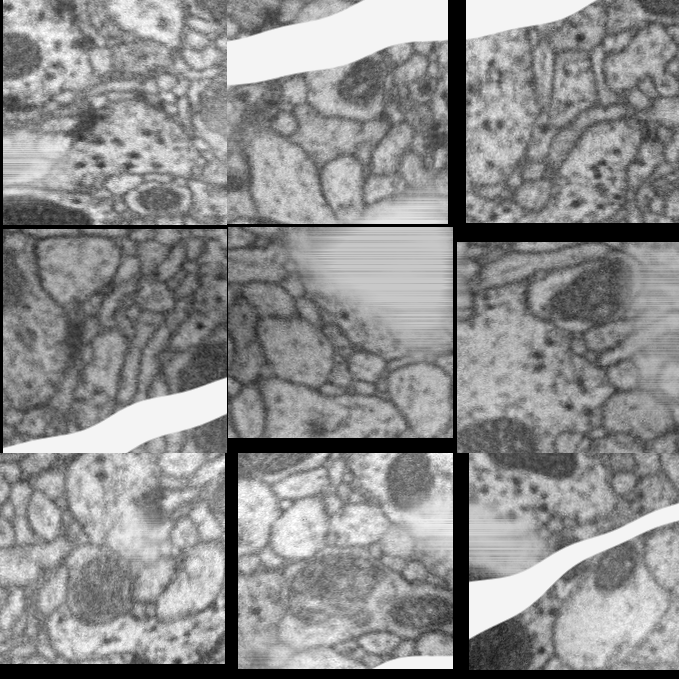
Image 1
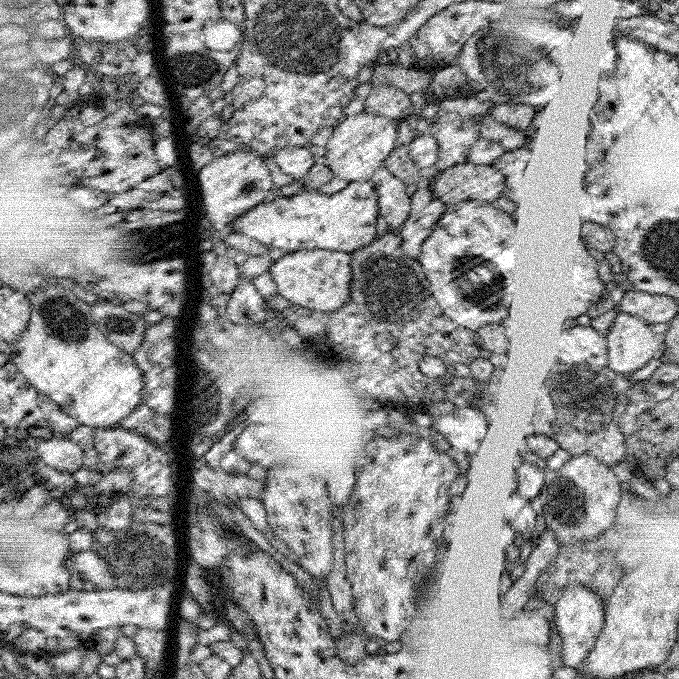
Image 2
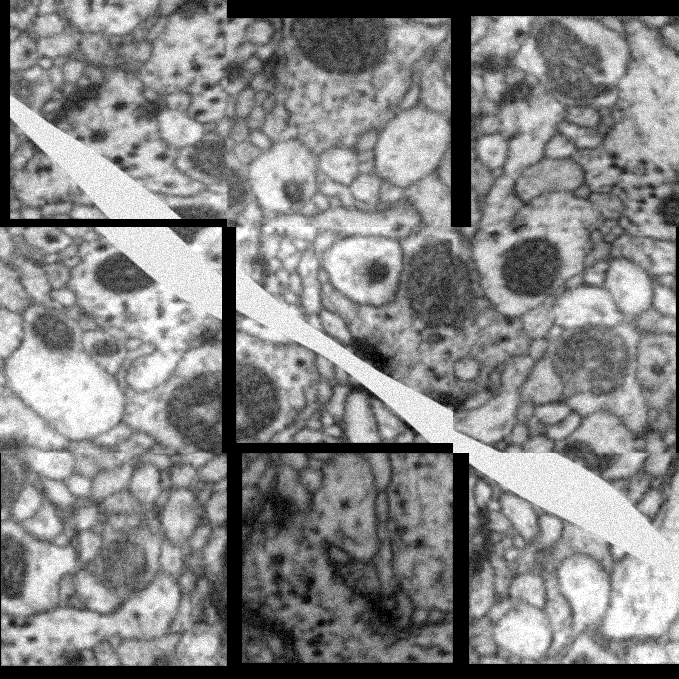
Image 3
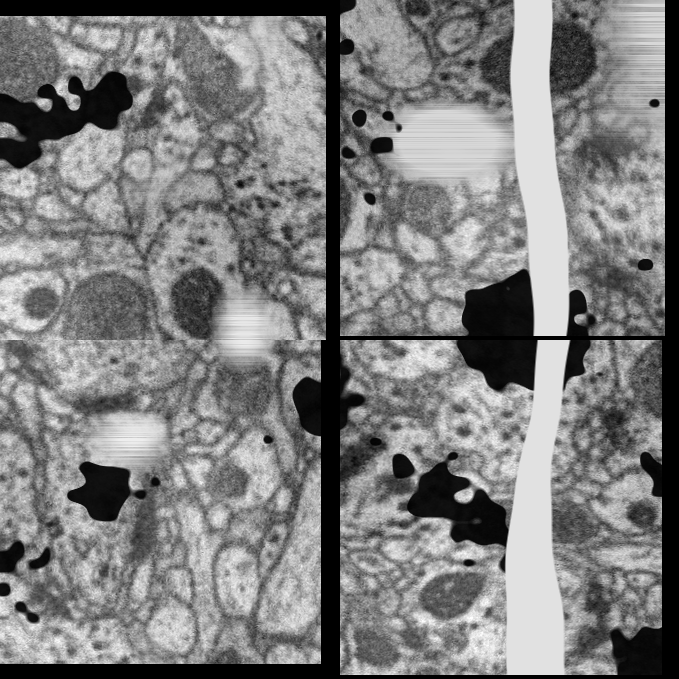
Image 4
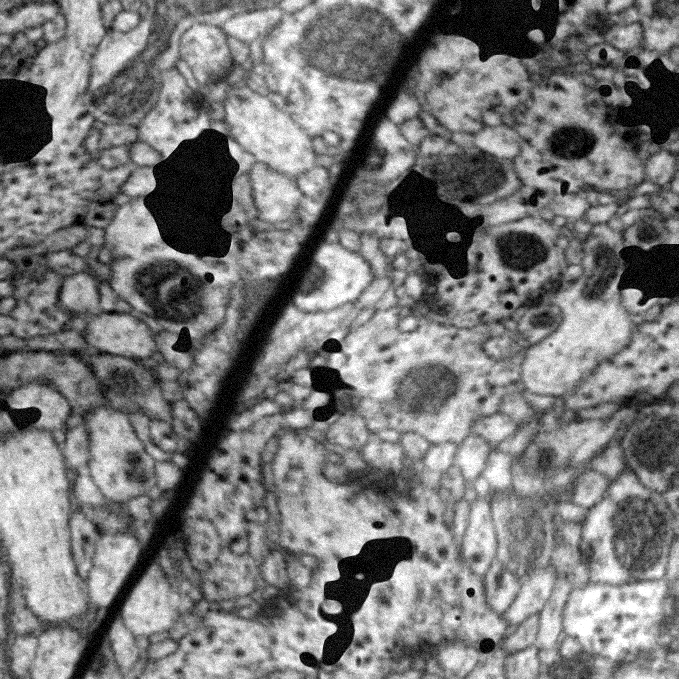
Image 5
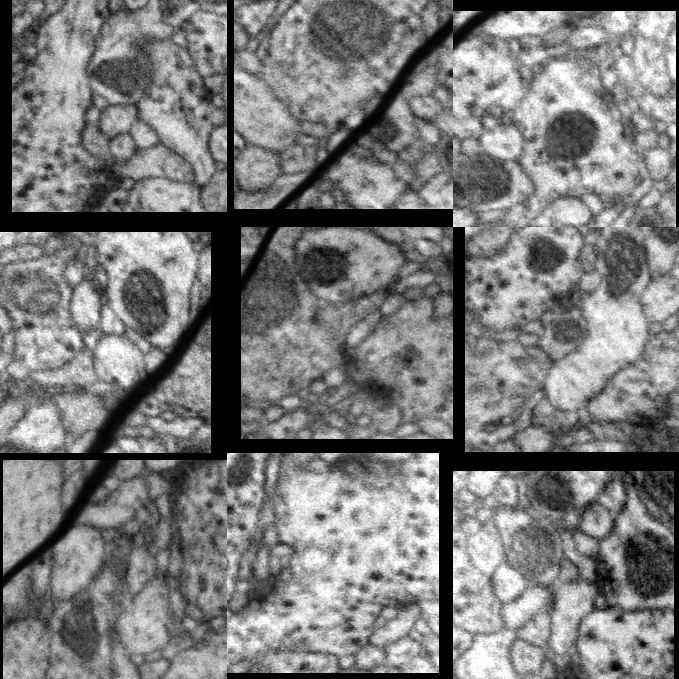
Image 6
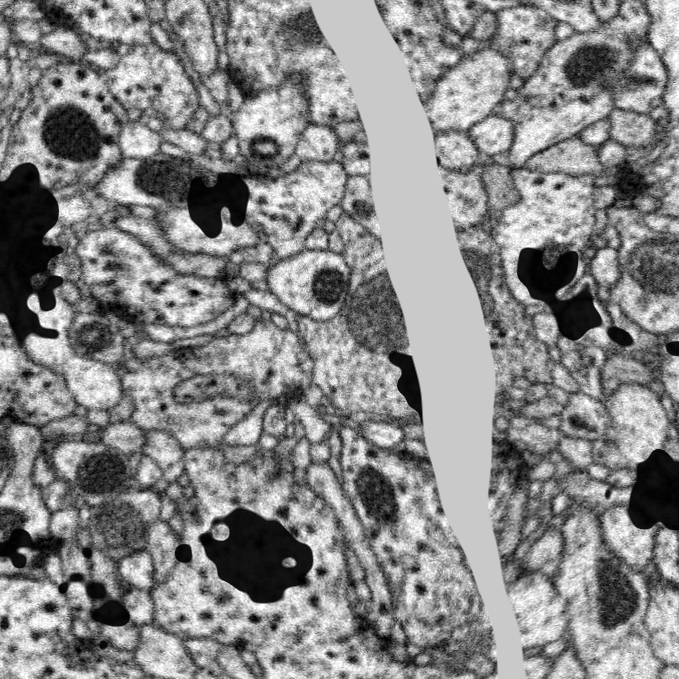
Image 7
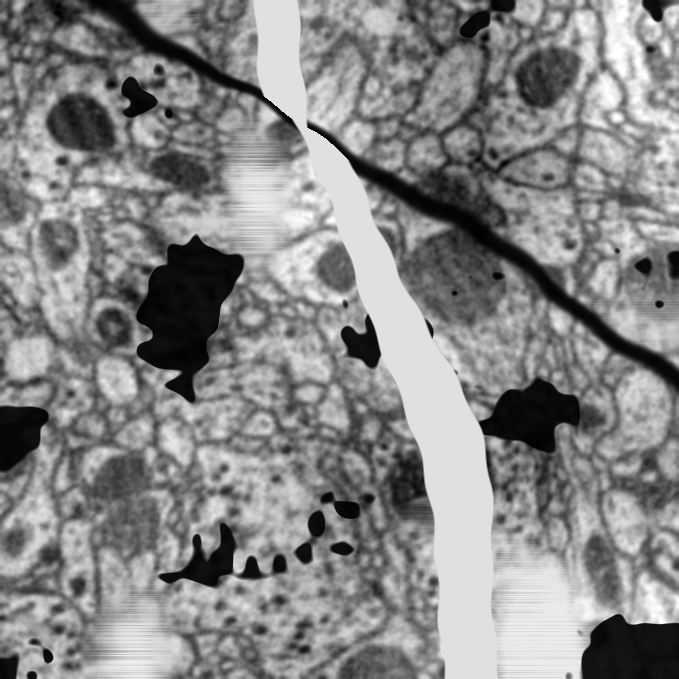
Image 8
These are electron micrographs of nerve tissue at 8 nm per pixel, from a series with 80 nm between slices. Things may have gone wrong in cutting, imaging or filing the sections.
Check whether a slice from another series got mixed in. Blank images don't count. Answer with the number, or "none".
none

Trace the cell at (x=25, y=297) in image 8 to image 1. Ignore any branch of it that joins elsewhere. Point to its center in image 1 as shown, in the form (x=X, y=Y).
(x=665, y=551)

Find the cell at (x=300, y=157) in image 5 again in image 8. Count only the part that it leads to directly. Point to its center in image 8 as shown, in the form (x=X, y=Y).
(x=451, y=90)

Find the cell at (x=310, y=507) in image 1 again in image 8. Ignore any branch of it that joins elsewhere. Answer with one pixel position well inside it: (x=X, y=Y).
(x=603, y=283)

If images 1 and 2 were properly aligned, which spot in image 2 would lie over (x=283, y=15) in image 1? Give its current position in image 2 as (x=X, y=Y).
(x=624, y=475)

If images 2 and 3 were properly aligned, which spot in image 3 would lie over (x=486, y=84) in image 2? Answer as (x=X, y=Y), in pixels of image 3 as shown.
(x=547, y=85)

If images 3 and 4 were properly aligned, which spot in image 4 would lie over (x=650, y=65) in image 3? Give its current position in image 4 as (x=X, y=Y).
(x=282, y=80)

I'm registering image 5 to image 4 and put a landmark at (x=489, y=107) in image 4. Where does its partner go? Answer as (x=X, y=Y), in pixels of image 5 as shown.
(x=464, y=428)

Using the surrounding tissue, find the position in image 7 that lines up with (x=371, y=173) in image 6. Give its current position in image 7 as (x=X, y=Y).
(x=283, y=202)

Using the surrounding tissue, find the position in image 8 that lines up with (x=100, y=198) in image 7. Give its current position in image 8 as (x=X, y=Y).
(x=114, y=188)

